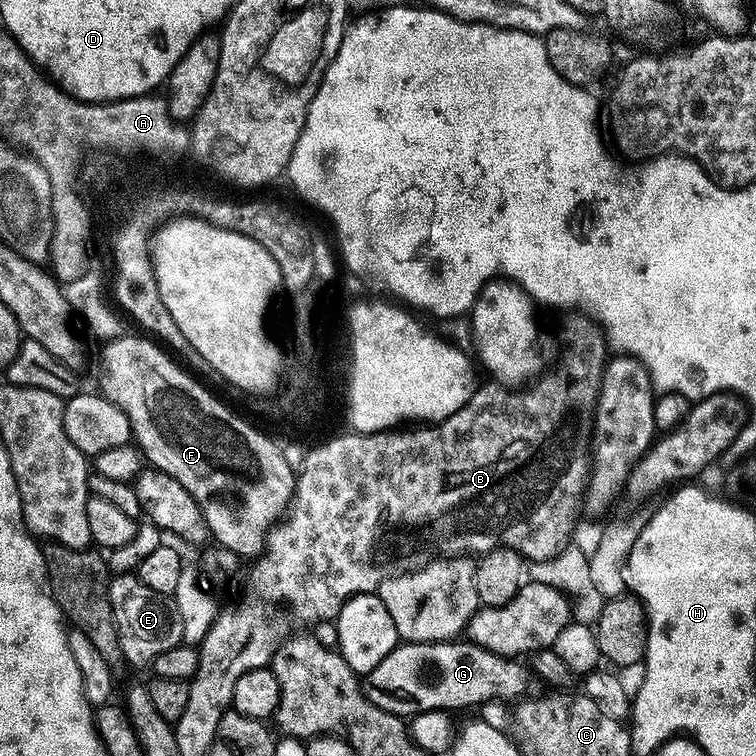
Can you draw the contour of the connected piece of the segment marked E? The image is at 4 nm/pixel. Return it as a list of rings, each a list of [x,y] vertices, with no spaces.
[[[134,574],[113,575],[107,581],[107,586],[114,622],[117,623],[118,642],[131,667],[147,669],[156,661],[158,654],[166,654],[166,650],[183,641],[182,618],[172,596],[163,596],[158,594],[158,590],[150,590],[150,586],[146,586]]]

